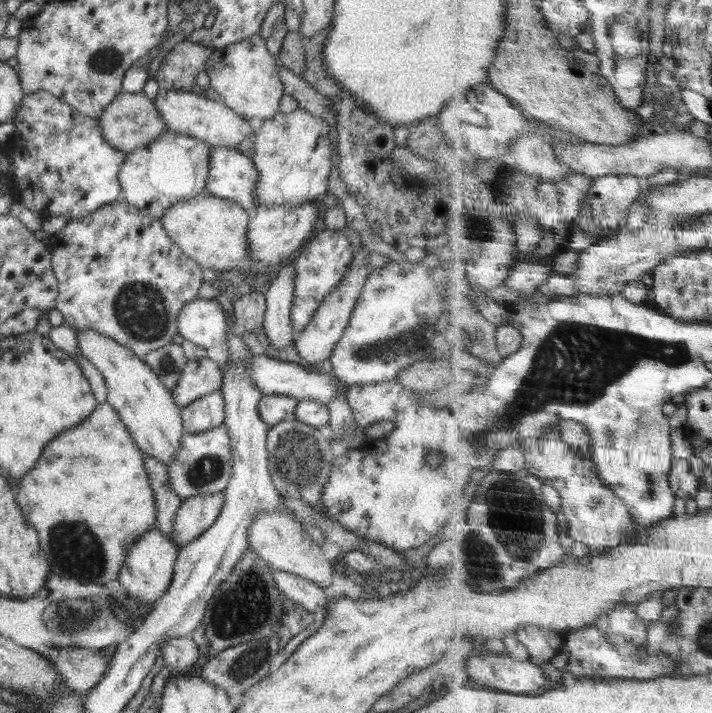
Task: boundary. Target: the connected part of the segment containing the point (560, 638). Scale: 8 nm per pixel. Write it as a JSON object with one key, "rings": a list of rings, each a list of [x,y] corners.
{"rings":[[[526,627],[517,636],[529,648],[531,660],[534,664],[550,664],[562,652],[563,644],[567,640],[567,632],[560,632],[549,628]]]}

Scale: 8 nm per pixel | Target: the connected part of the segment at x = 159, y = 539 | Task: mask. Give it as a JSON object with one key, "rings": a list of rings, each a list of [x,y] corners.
{"rings":[[[157,528],[144,532],[129,546],[117,580],[124,591],[129,596],[134,596],[142,606],[152,605],[166,592],[171,583],[178,551],[179,547]]]}

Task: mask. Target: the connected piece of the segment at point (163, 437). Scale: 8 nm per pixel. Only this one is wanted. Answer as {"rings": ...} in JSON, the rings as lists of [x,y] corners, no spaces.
{"rings":[[[77,329],[78,348],[106,380],[106,401],[118,414],[120,421],[130,431],[131,437],[142,453],[152,456],[160,464],[168,465],[176,460],[181,438],[185,433],[181,409],[172,392],[162,385],[156,373],[128,347],[101,335],[92,329]]]}

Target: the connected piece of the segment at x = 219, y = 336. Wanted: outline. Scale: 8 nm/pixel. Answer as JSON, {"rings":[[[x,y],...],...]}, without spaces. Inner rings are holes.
{"rings":[[[198,298],[178,311],[177,329],[184,340],[202,348],[214,348],[227,342],[230,325],[226,318],[215,298]]]}

